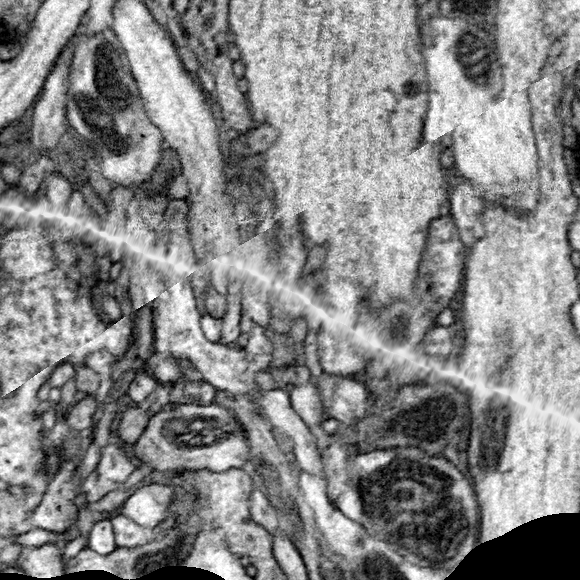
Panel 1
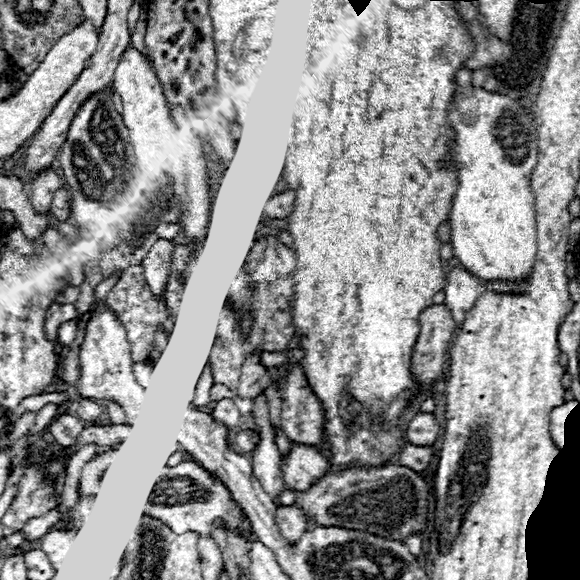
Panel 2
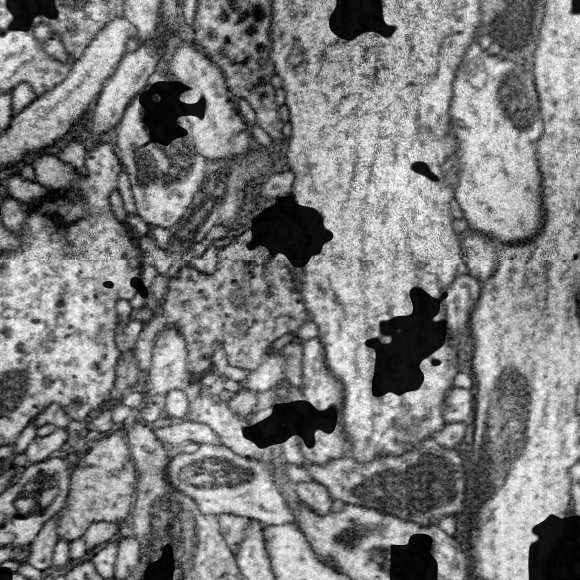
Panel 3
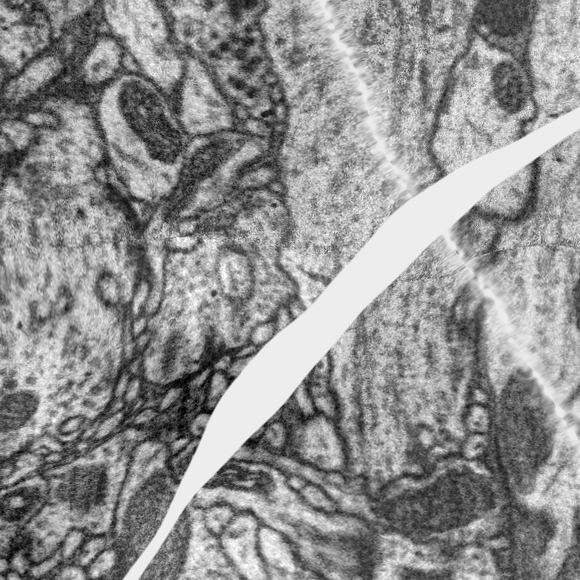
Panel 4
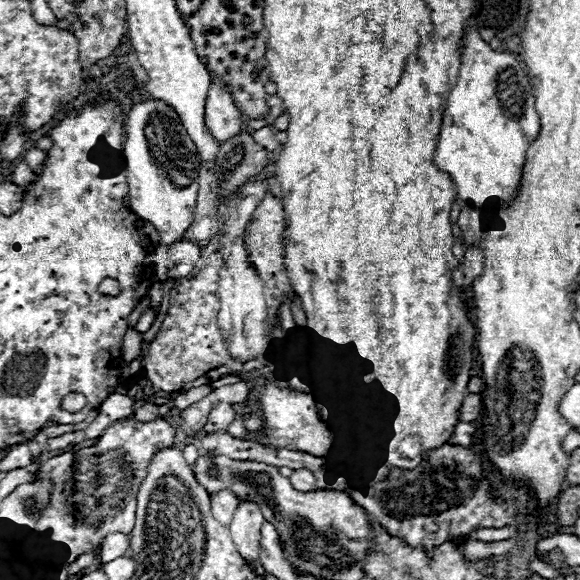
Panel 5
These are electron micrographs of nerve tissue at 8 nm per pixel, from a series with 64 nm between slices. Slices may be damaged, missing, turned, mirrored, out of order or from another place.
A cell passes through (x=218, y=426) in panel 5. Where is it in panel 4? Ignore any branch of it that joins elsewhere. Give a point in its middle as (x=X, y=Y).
(x=219, y=387)

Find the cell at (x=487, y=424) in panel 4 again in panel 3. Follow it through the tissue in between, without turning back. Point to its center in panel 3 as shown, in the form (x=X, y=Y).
(x=458, y=406)

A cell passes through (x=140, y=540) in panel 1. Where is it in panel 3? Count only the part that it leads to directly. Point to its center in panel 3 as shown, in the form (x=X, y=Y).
(x=104, y=560)

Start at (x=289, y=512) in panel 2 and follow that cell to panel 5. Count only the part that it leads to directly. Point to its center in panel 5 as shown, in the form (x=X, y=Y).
(x=304, y=480)

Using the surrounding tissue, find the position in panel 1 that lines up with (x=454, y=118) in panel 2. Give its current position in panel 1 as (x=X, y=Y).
(x=417, y=41)

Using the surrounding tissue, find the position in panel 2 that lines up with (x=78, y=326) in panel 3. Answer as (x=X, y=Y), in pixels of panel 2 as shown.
(x=10, y=320)

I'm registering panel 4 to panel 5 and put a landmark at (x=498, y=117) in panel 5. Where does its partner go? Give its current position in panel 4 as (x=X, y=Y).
(x=493, y=103)

